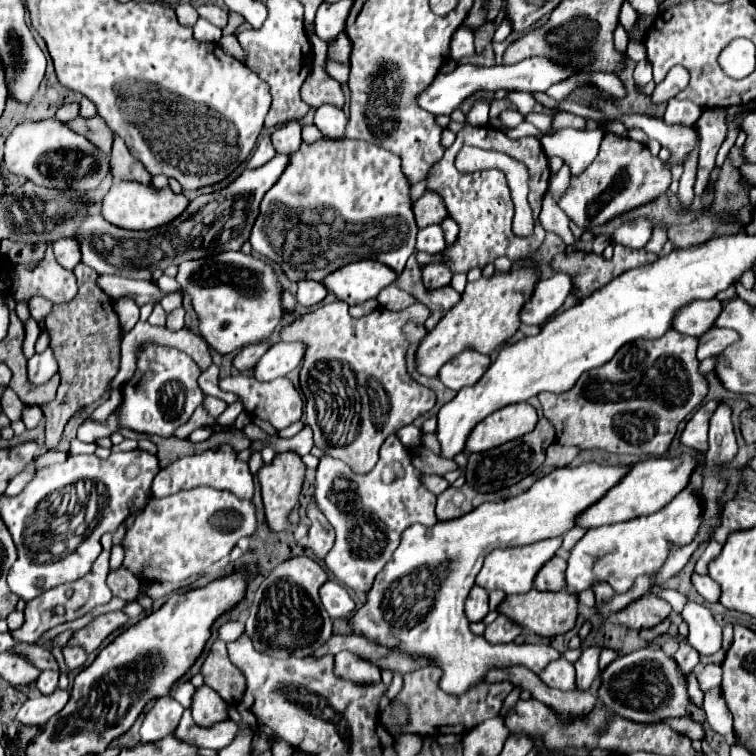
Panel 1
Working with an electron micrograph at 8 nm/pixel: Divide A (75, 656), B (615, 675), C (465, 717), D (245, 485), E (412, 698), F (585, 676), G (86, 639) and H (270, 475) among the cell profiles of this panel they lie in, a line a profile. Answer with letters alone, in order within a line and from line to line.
A
B
C E
D
F
G
H

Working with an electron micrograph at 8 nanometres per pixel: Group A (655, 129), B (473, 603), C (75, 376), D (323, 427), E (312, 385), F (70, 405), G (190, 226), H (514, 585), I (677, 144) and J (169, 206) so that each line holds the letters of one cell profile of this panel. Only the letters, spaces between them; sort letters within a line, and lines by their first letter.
A I
B
C F
D E
G
H
J

